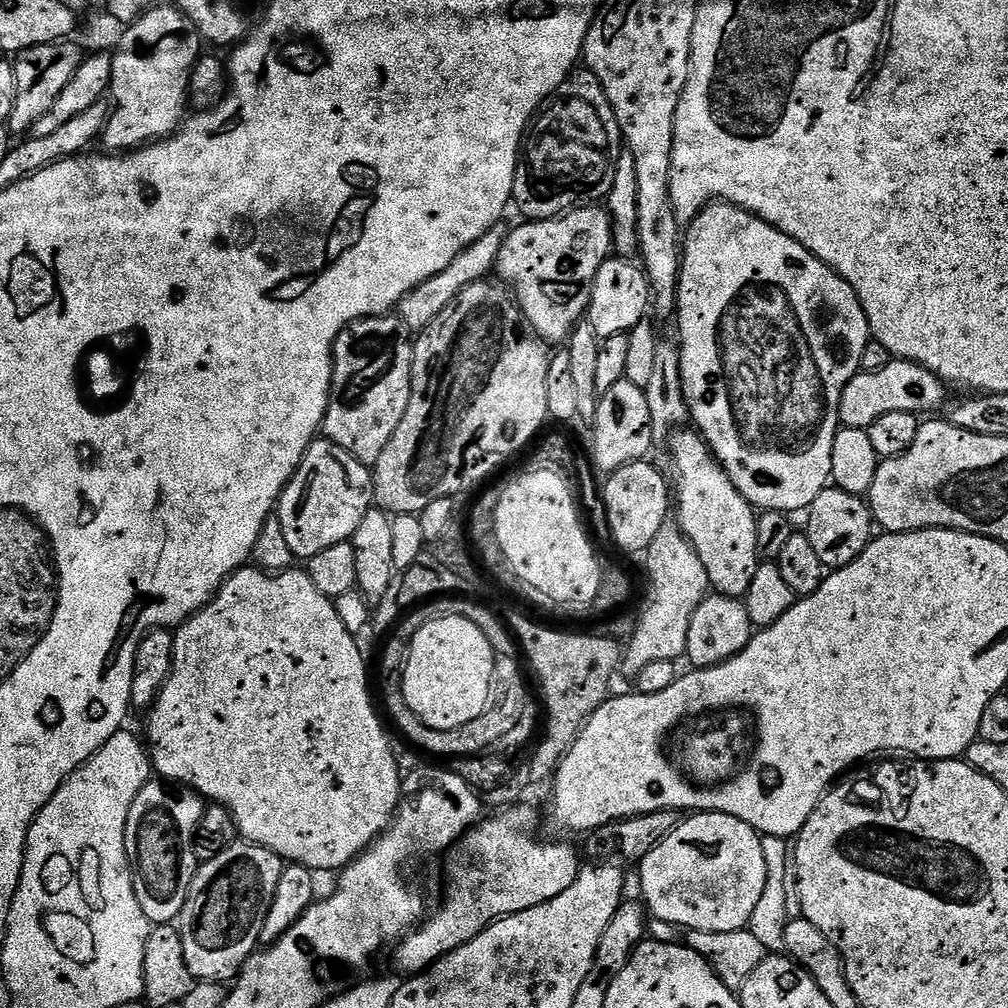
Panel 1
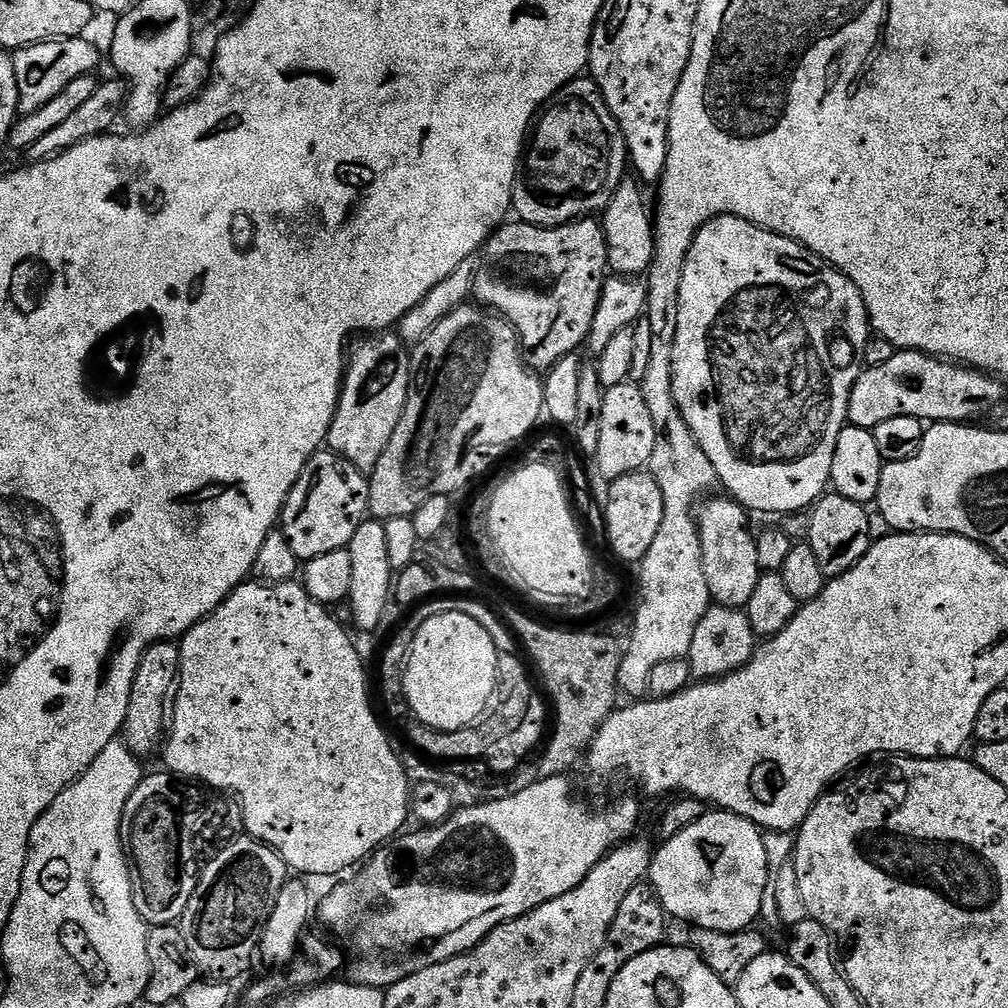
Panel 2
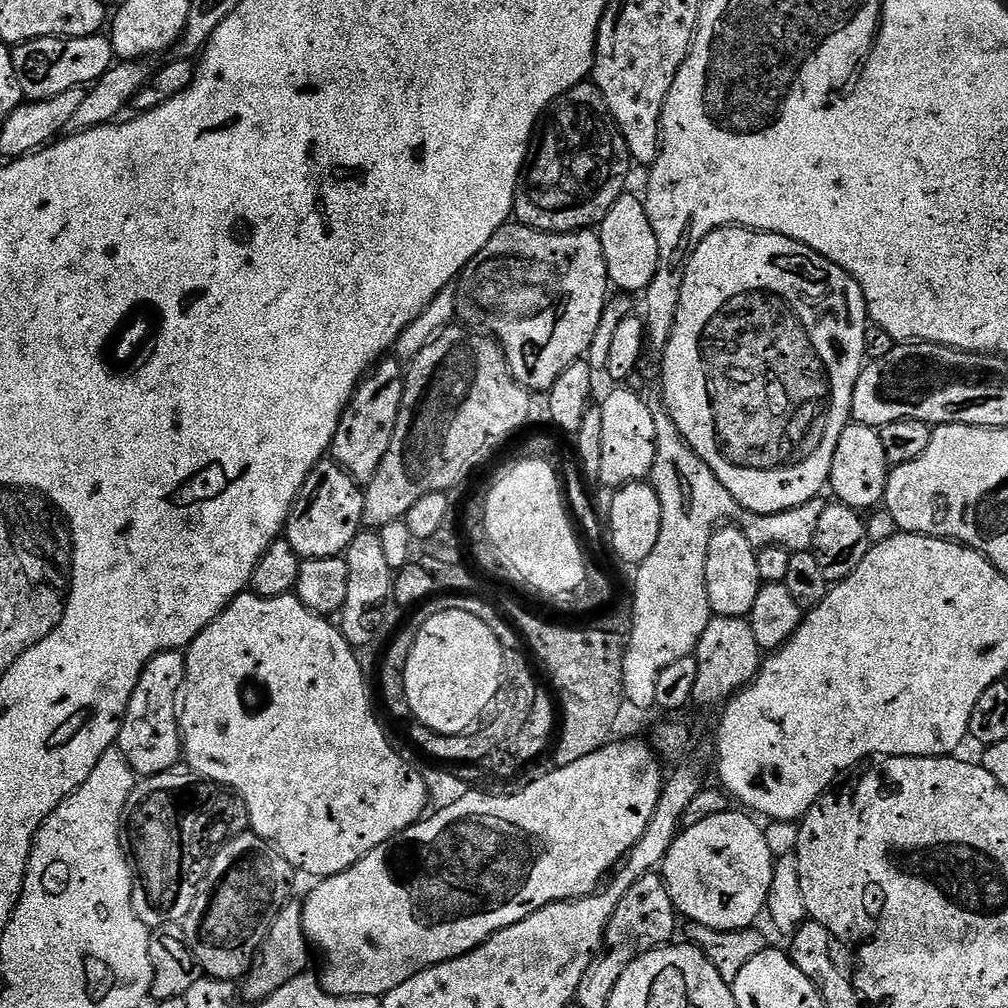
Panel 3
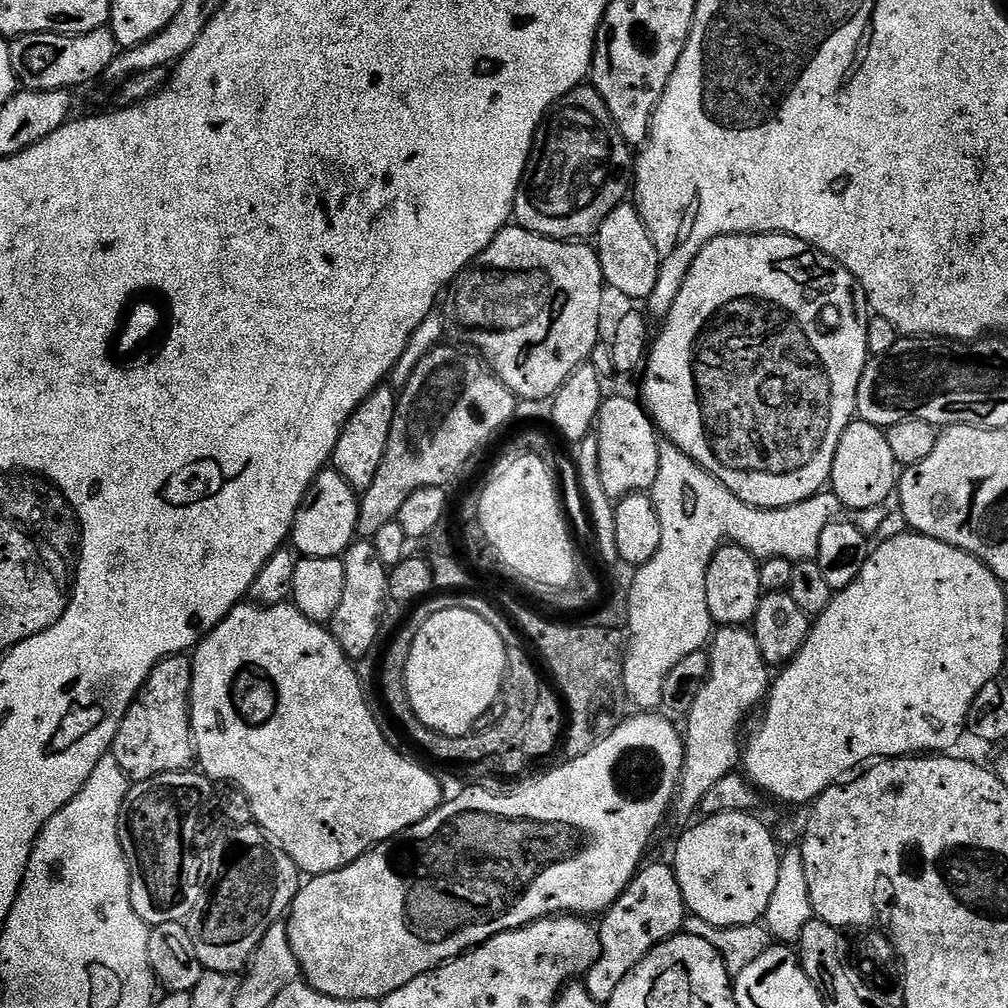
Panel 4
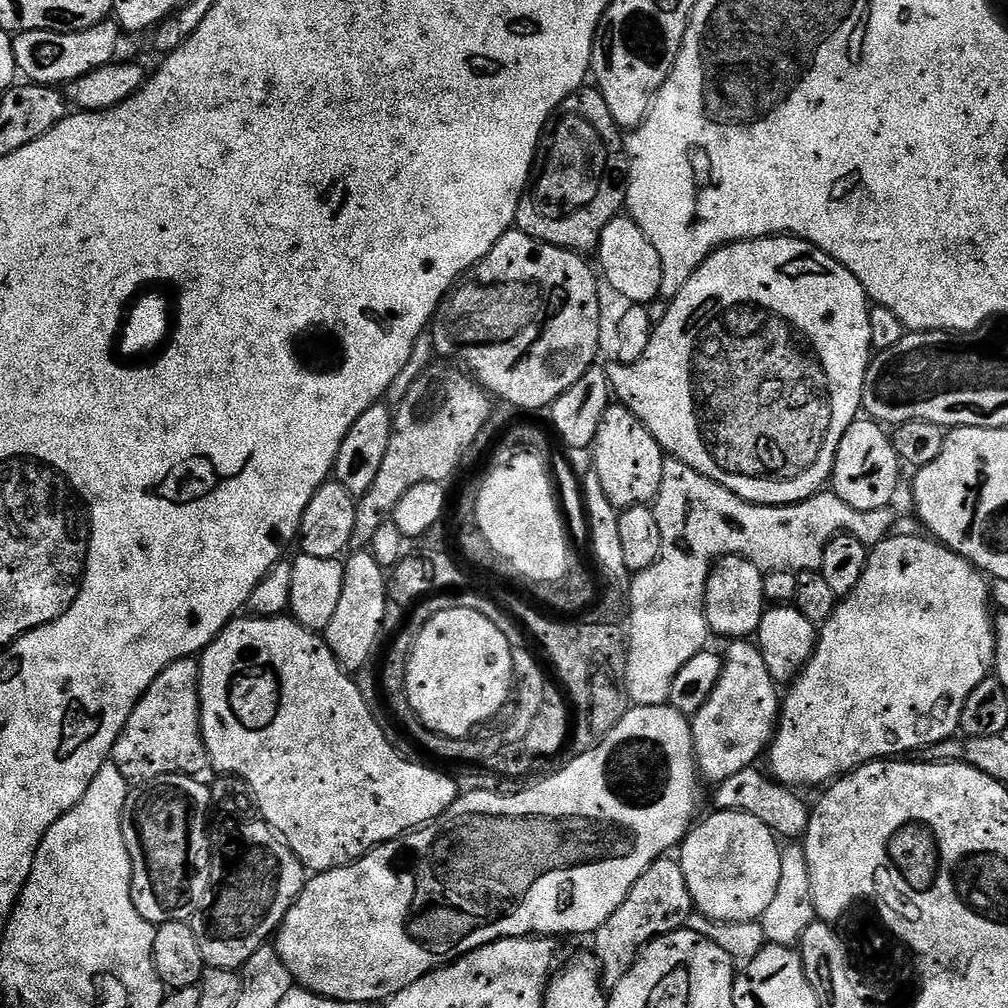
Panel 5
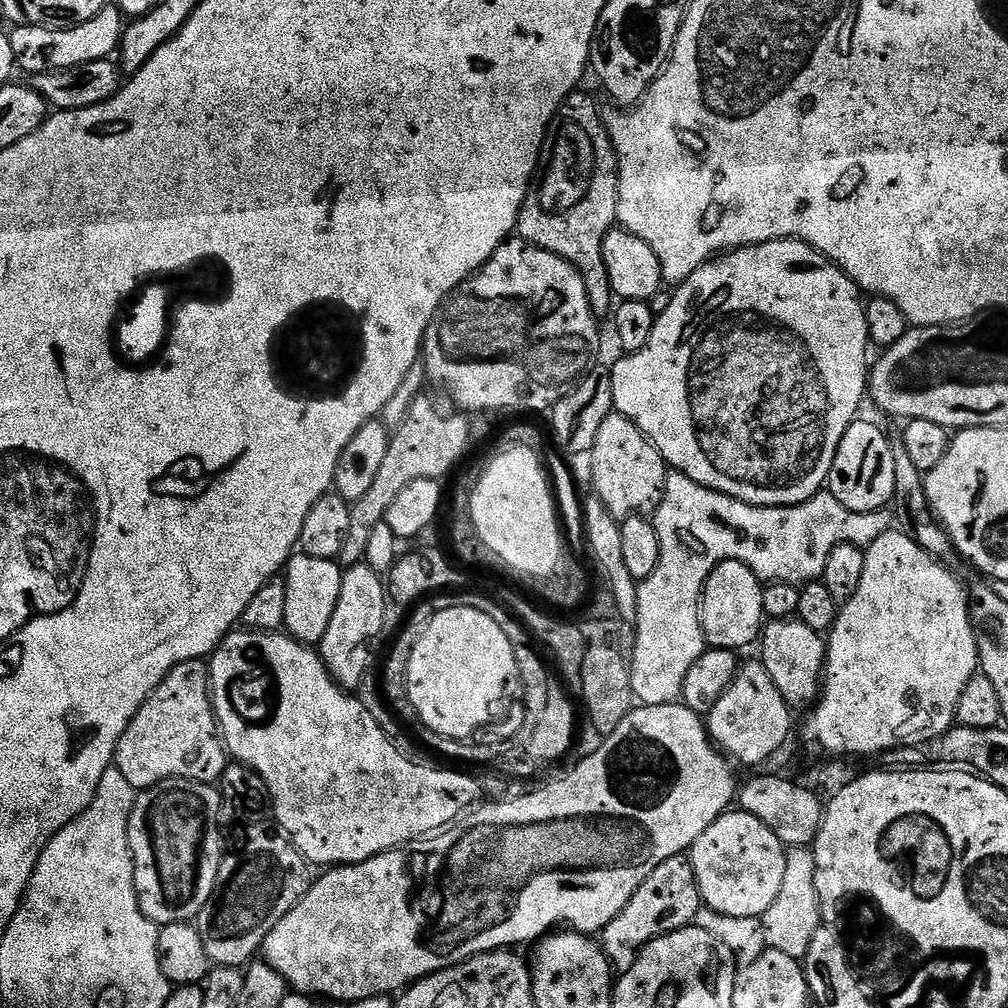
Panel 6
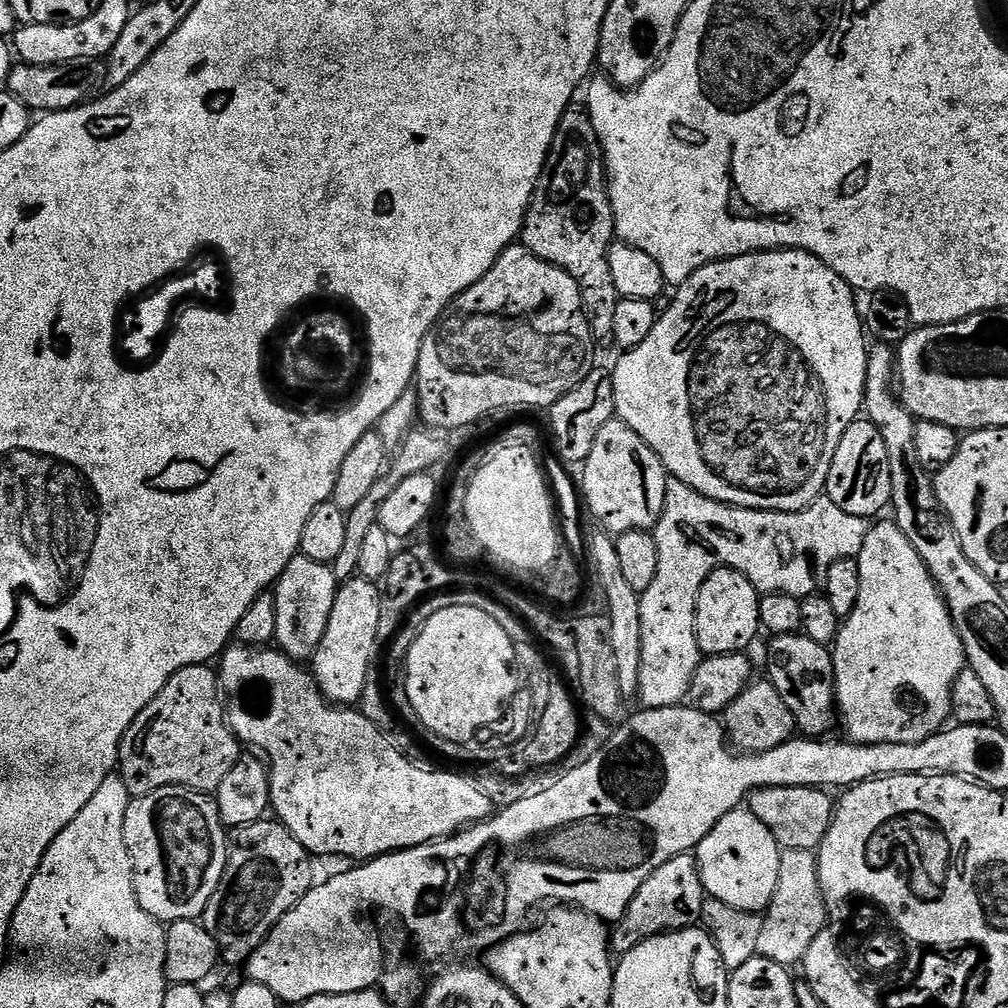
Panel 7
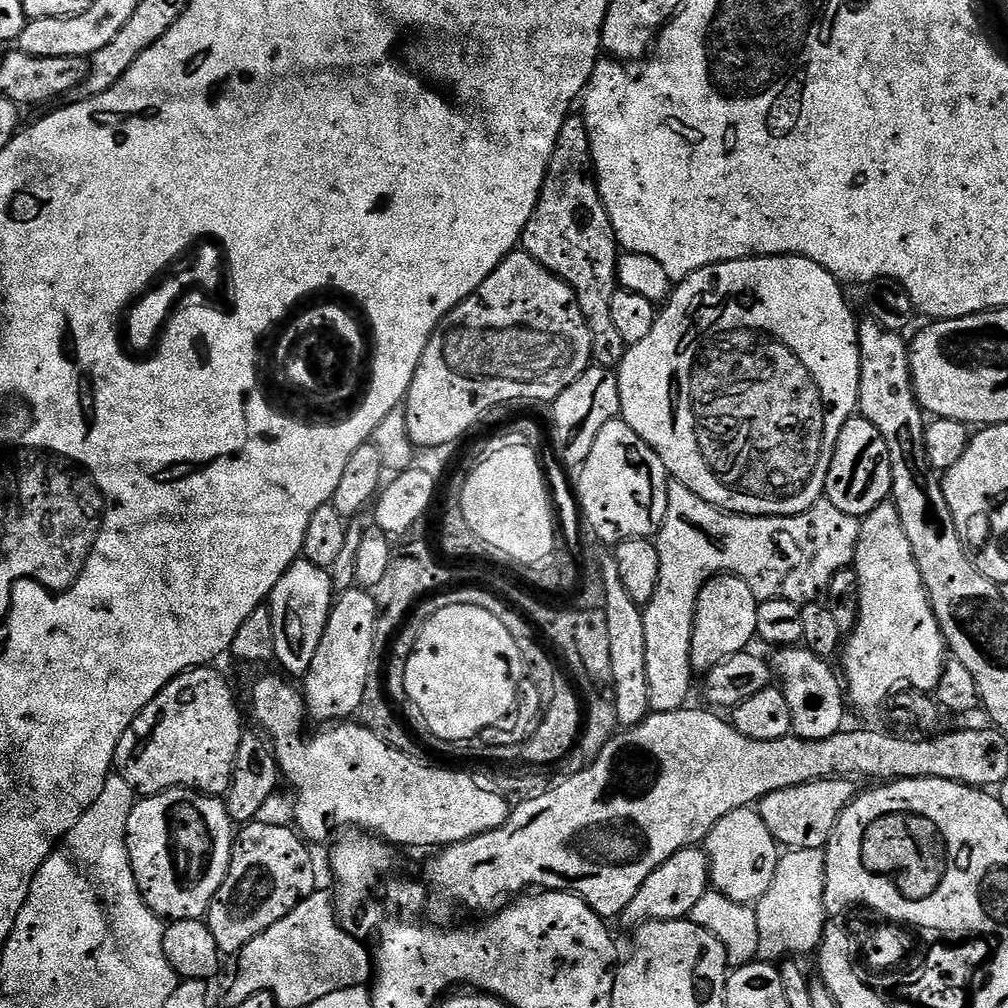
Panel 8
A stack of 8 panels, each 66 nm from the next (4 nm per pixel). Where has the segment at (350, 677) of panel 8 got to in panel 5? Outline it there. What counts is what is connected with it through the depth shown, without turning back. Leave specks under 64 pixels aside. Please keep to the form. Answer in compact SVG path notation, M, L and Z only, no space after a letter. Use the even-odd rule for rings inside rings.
M353 551L343 561L343 566L342 598L338 602L338 610L334 610L334 618L330 618L330 626L323 630L322 639L341 668L355 674L369 667L368 659L380 640L380 631L390 609L388 582L385 568L372 557L371 551Z

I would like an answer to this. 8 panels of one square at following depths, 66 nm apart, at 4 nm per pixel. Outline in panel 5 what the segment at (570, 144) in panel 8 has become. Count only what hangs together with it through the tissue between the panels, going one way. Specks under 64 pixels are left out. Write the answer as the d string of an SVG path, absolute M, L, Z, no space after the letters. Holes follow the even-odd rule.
M585 86L580 91L570 94L570 98L566 98L556 107L548 124L544 127L544 133L536 151L536 160L532 164L532 175L528 177L528 187L524 189L518 202L515 227L519 231L530 234L530 238L553 244L559 248L571 248L573 252L581 254L588 254L591 248L593 251L600 243L602 230L606 230L606 226L614 217L621 215L628 199L628 153L624 151L624 142L625 137L621 129L616 127L614 118L610 114L610 106L606 106L606 98L602 98L602 94L595 87Z

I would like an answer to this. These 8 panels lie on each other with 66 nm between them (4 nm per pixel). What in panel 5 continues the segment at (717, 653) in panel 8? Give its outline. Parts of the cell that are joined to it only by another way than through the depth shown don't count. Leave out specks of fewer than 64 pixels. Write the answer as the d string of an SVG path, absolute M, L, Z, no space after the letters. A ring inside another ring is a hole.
M724 556L712 565L704 587L704 617L709 633L728 636L729 641L755 637L766 607L762 582L765 573L741 556Z

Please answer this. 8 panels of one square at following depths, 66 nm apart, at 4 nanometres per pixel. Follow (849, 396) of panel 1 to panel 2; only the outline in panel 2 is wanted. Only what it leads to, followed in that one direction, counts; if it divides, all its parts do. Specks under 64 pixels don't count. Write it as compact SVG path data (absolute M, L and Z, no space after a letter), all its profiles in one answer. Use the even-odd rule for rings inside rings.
M898 350L890 362L882 362L882 366L865 367L856 385L852 387L848 403L847 423L853 428L875 428L878 422L886 422L886 418L902 418L913 416L925 422L972 422L975 416L987 417L992 409L1005 403L1005 381L978 368L970 368L947 358L931 356L929 352L910 352Z

